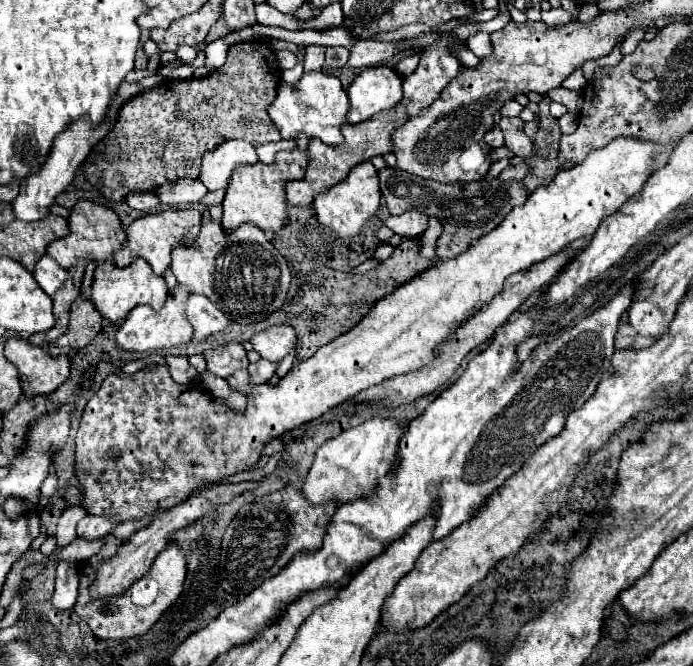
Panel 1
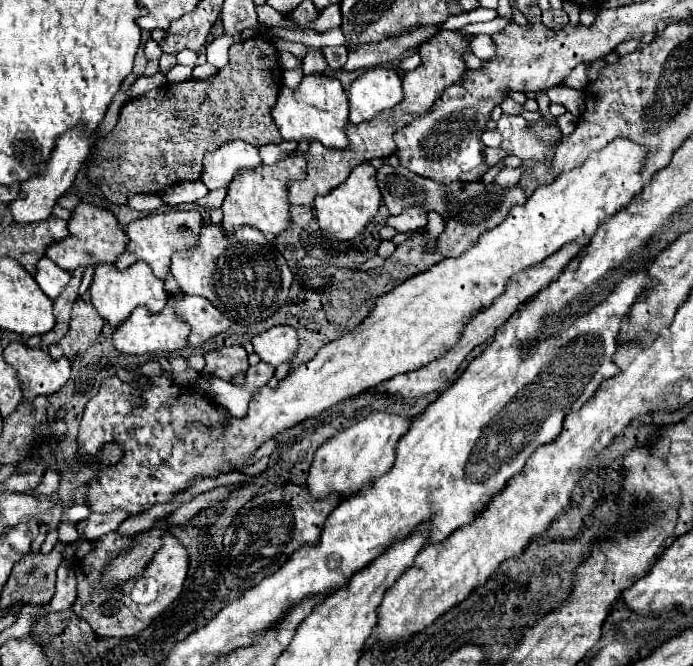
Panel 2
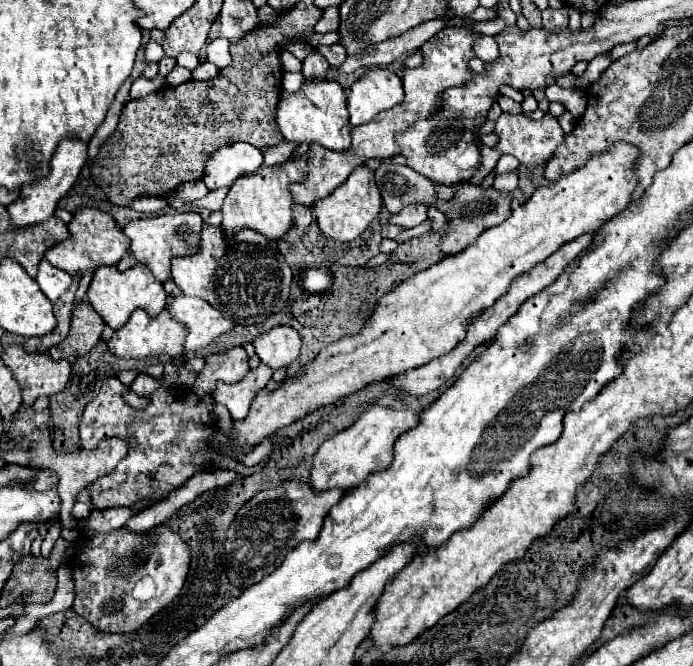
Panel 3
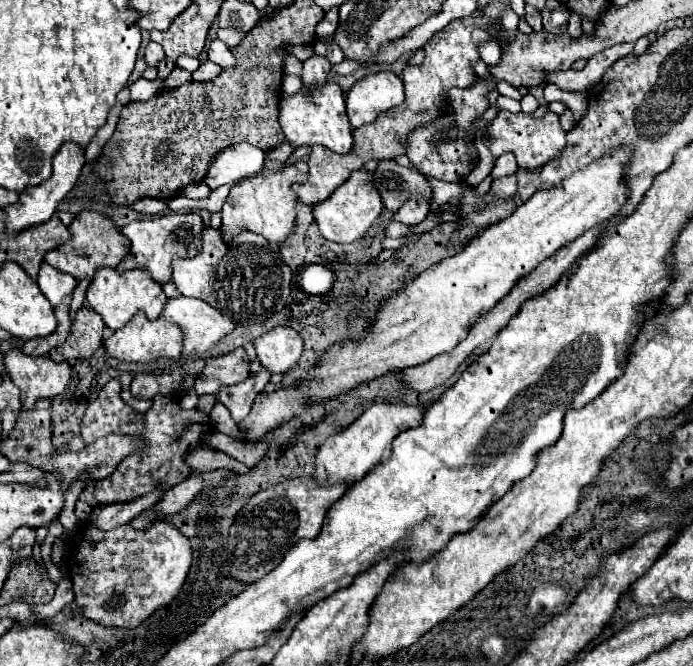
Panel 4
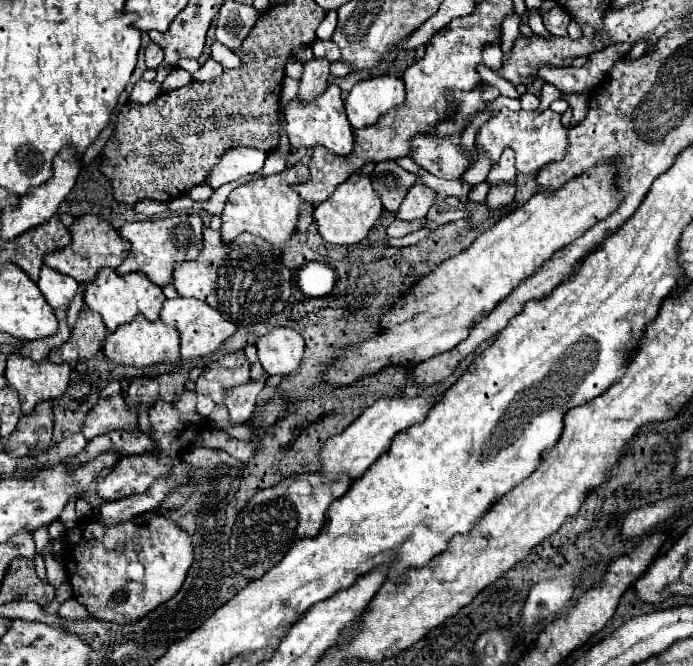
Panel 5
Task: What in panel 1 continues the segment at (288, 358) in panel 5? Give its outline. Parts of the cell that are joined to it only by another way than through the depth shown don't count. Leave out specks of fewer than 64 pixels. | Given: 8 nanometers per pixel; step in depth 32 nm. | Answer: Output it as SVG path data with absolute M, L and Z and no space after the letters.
M286 324L270 326L250 338L252 348L270 362L282 362L282 358L292 350L294 340L296 340L296 332L292 326Z

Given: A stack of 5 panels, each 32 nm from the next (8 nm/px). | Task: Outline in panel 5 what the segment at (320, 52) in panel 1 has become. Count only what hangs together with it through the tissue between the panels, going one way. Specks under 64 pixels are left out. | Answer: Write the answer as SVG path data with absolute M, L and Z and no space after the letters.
M326 58L308 60L304 64L304 74L300 78L298 96L306 102L314 100L328 86L328 74L330 74L330 62Z

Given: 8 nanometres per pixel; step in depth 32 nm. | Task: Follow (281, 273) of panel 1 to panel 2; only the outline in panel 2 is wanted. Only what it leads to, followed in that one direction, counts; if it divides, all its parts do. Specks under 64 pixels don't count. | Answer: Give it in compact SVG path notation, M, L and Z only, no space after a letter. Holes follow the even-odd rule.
M204 224L198 244L188 252L174 252L172 260L192 260L184 268L184 280L174 276L184 292L208 298L228 320L244 326L256 322L256 314L258 322L274 314L286 302L292 284L292 272L284 256L258 228L244 226L226 236L220 224ZM200 260L208 260L208 264L200 264Z

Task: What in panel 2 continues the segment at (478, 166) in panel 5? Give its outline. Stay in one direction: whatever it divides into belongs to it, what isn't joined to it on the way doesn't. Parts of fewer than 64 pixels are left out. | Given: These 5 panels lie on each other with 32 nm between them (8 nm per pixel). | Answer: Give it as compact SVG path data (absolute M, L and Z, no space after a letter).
M486 147L484 148L484 162L487 166L487 168L491 168L498 162L502 160L503 157L506 157L508 154L505 150L503 150L500 147L497 148L491 148Z

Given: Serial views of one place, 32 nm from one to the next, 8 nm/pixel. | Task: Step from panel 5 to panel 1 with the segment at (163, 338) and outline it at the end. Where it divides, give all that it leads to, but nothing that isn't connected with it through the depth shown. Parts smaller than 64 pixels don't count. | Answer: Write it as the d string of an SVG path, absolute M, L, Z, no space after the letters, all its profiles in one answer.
M176 284L174 288L168 290L168 300L166 300L164 308L160 308L160 312L152 312L152 308L148 308L148 306L136 306L126 316L126 320L122 322L122 326L116 332L118 344L130 352L160 352L160 350L168 350L178 344L190 342L192 324L188 324L188 318L184 316L184 304L186 304L188 296L190 296L188 288L184 288L182 284Z

